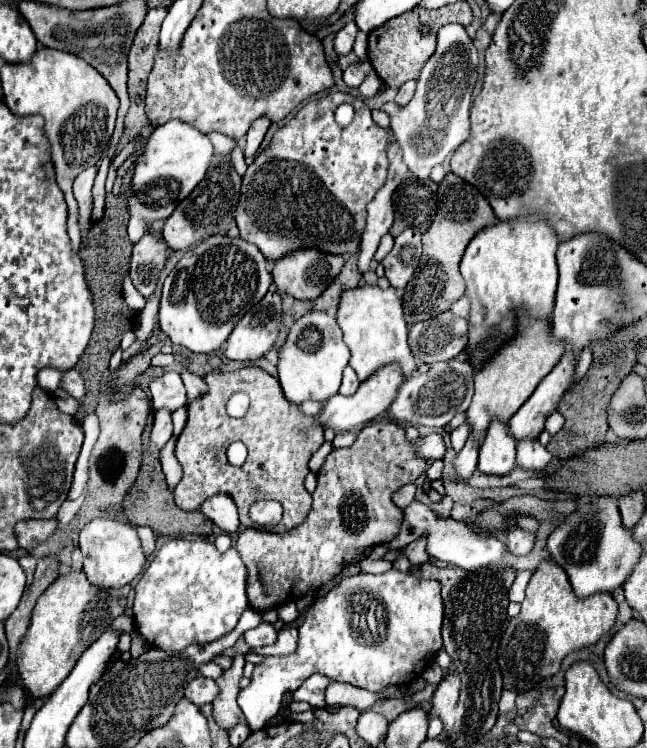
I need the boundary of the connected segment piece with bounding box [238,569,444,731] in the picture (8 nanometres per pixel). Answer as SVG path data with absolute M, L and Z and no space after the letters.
M396 569L380 575L356 573L350 577L342 577L338 585L334 585L326 595L318 597L310 605L300 625L296 651L284 657L266 657L260 665L254 667L250 685L238 693L238 705L246 715L250 729L258 731L268 719L278 713L282 695L288 691L296 691L314 673L368 691L380 691L388 685L408 685L420 677L420 673L434 661L436 653L442 649L442 619L444 605L440 597L440 583L436 583L434 579L418 579L412 573L402 573Z

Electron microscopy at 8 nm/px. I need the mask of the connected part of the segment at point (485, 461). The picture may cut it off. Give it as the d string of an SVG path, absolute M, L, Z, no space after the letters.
M492 419L480 445L478 469L490 475L506 475L514 469L516 441L508 435L508 423Z

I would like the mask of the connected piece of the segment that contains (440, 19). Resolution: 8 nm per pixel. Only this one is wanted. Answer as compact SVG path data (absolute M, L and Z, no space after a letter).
M458 1L454 5L446 5L436 11L416 7L404 15L398 15L394 19L386 21L384 25L376 27L368 35L368 59L370 59L372 67L376 69L376 73L380 75L380 79L384 81L384 85L390 89L398 89L408 79L418 79L420 69L432 57L432 53L436 49L436 33L442 25L446 25L446 23L468 25L470 21L472 21L472 11L466 1Z

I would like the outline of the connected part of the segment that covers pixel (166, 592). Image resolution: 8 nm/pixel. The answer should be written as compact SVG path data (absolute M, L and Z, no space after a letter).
M172 539L162 545L136 585L134 623L154 647L182 651L190 643L210 643L228 635L248 607L246 567L234 547L220 553L214 543Z

